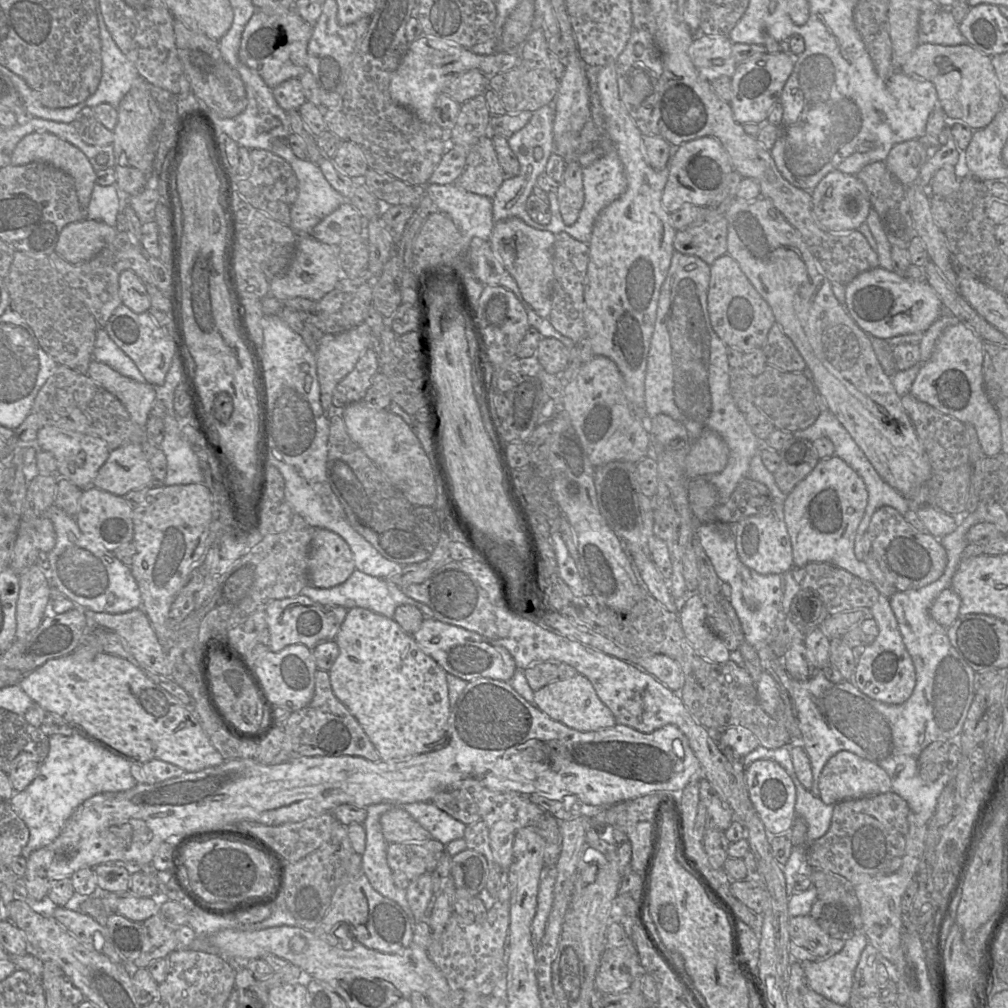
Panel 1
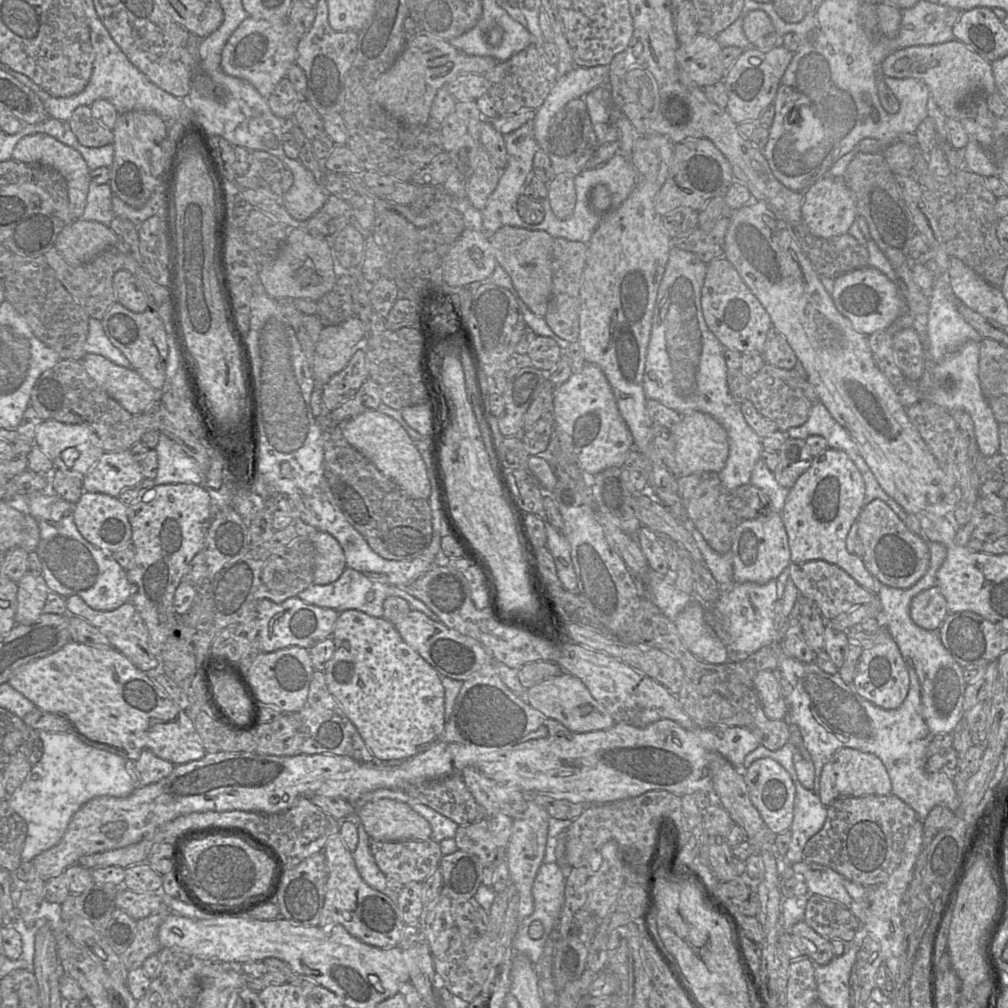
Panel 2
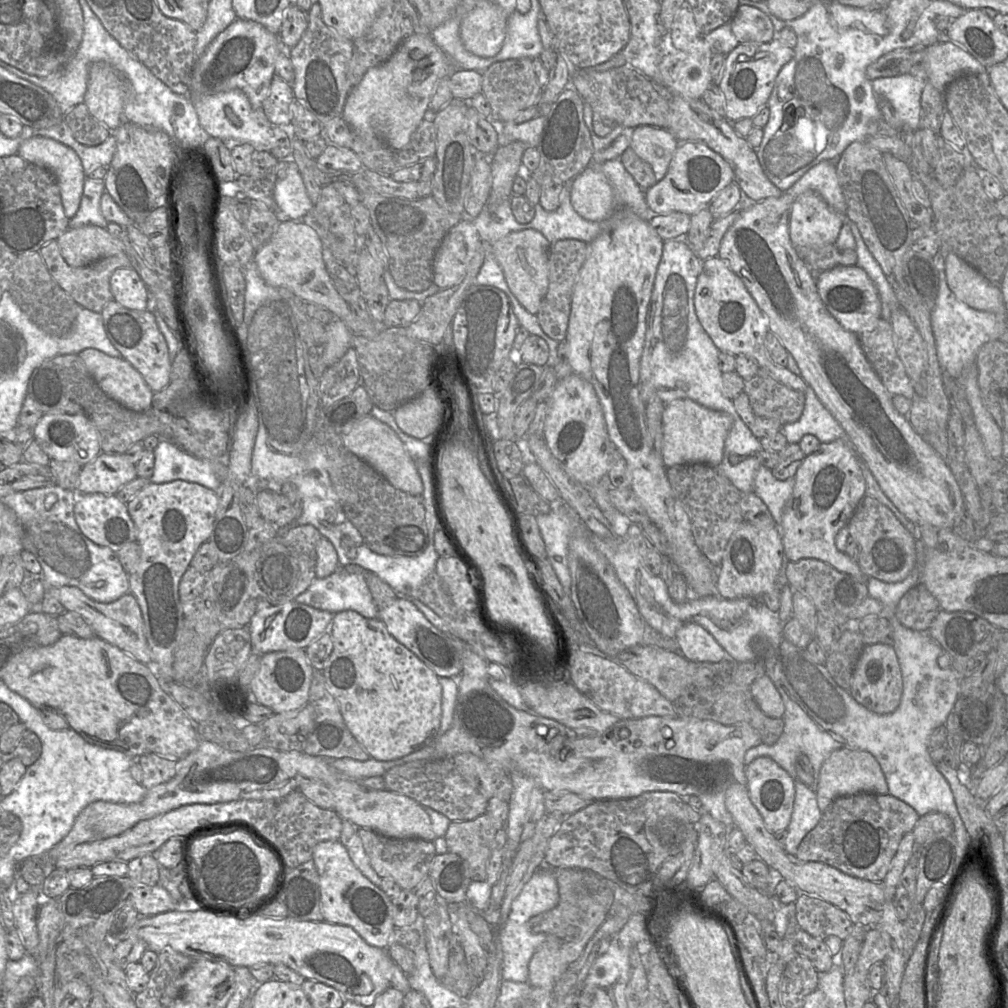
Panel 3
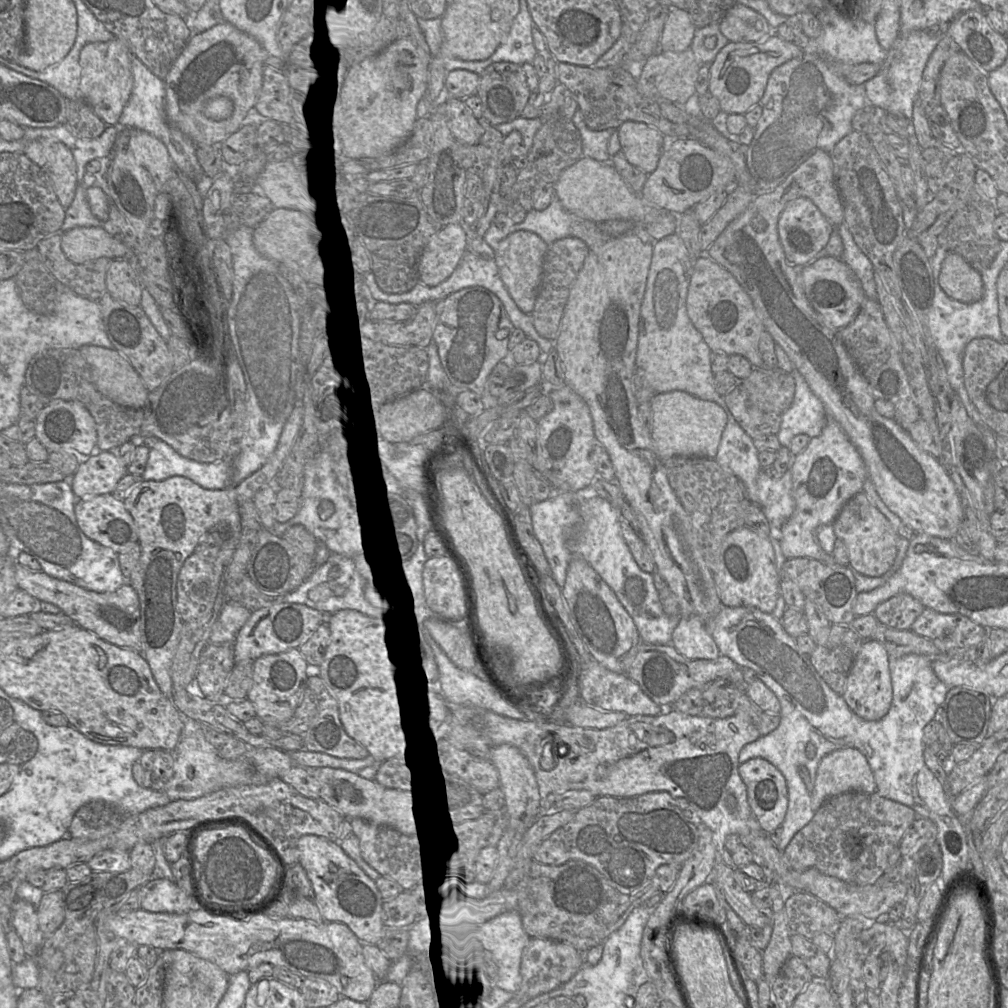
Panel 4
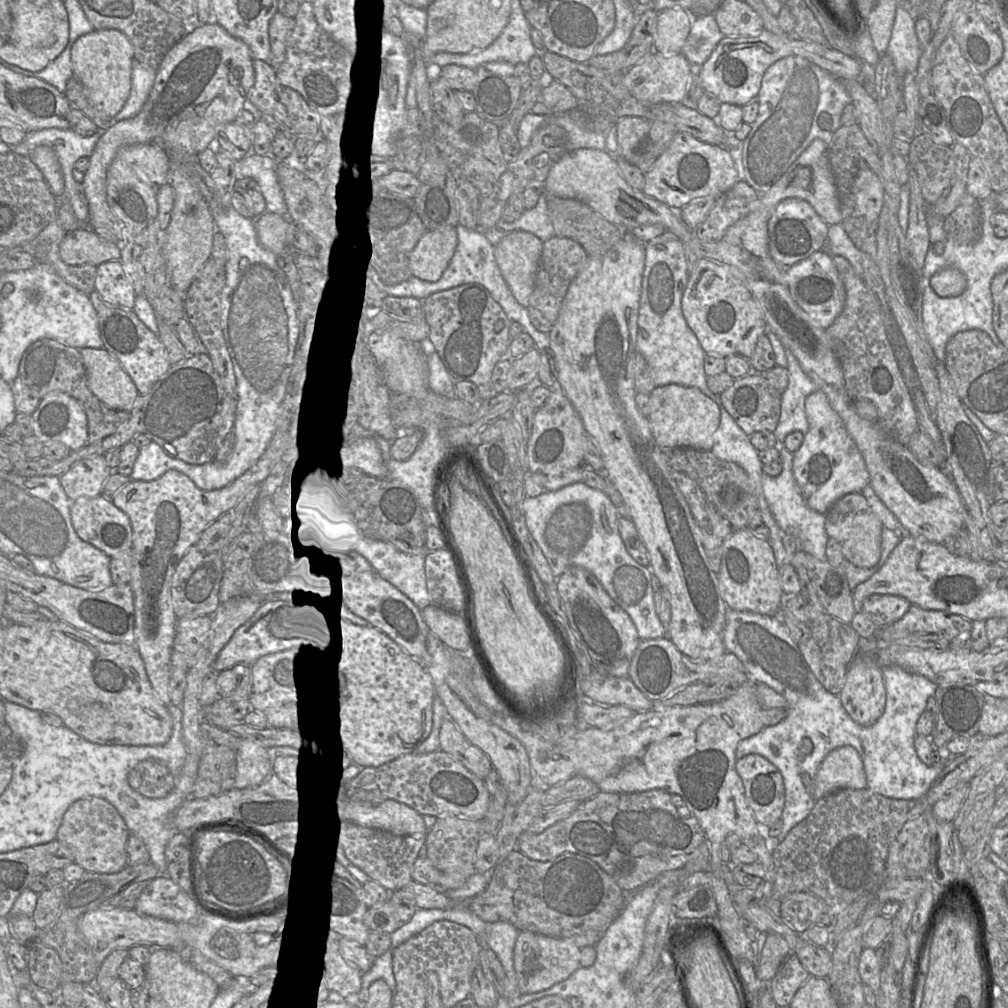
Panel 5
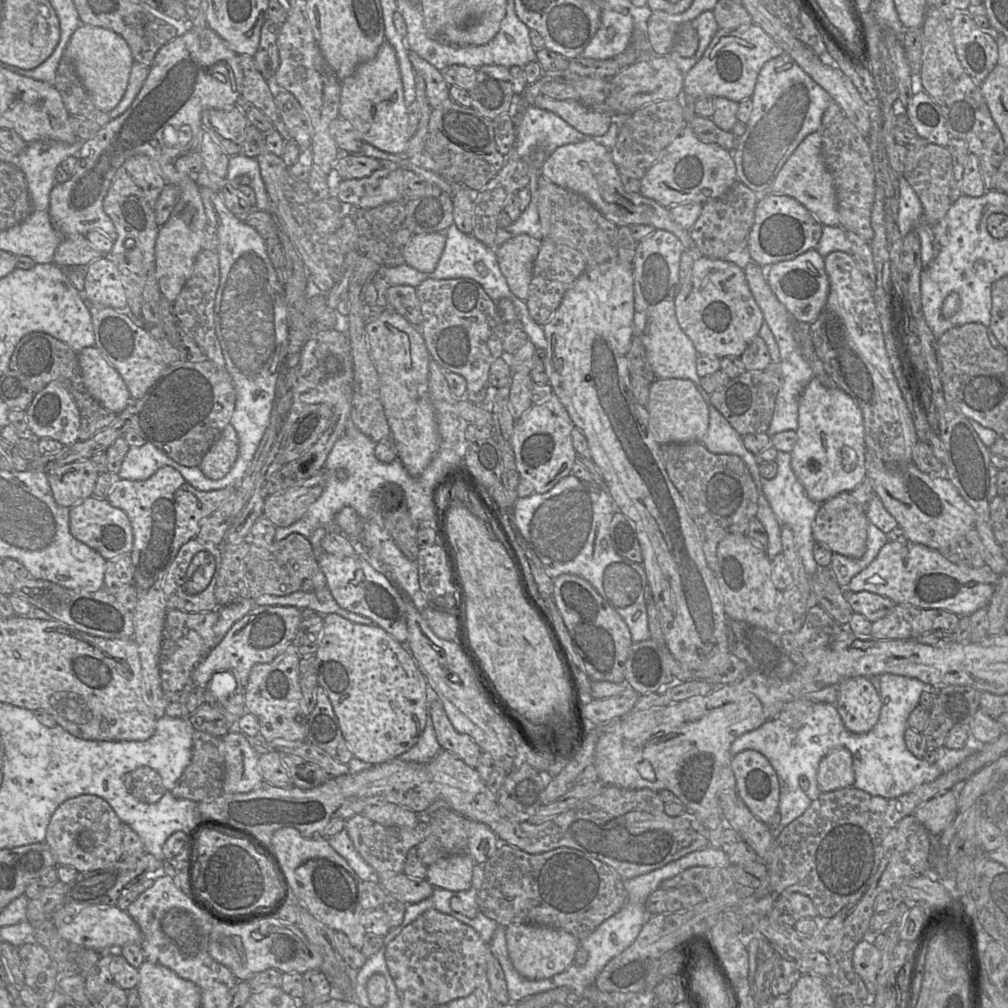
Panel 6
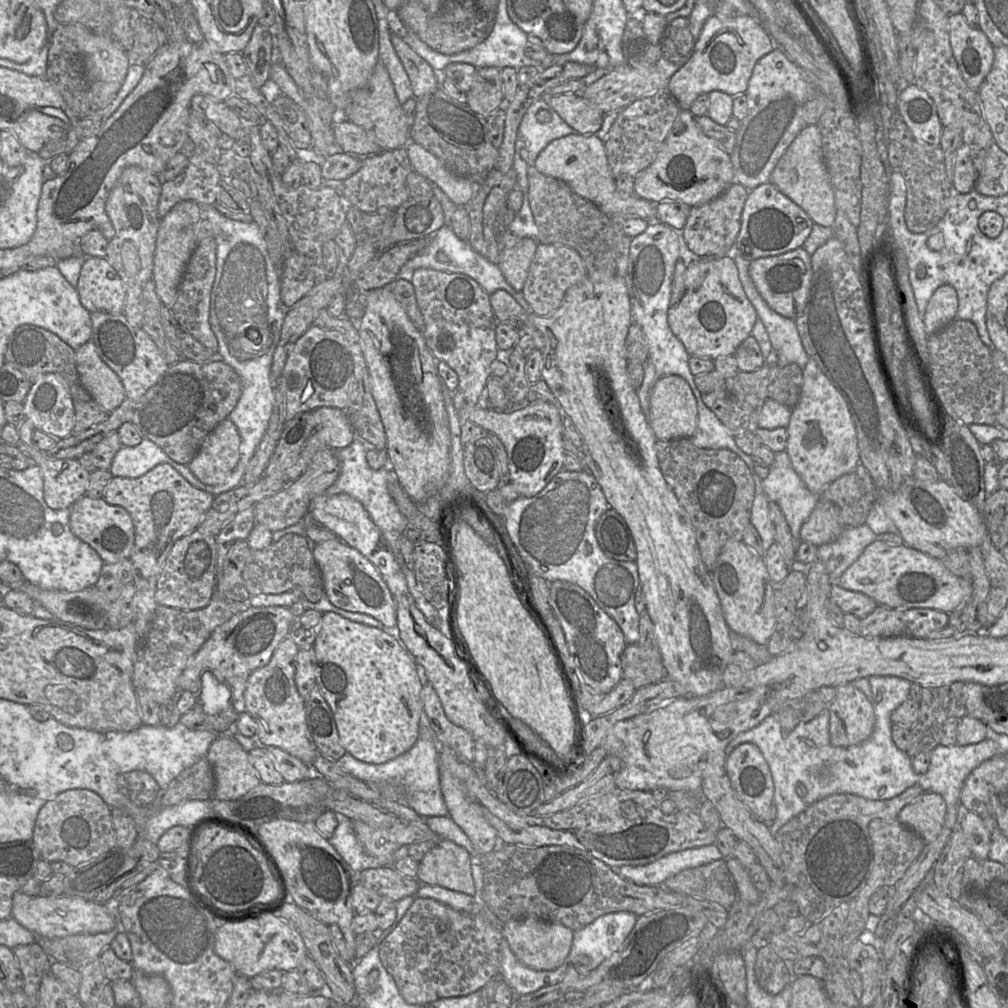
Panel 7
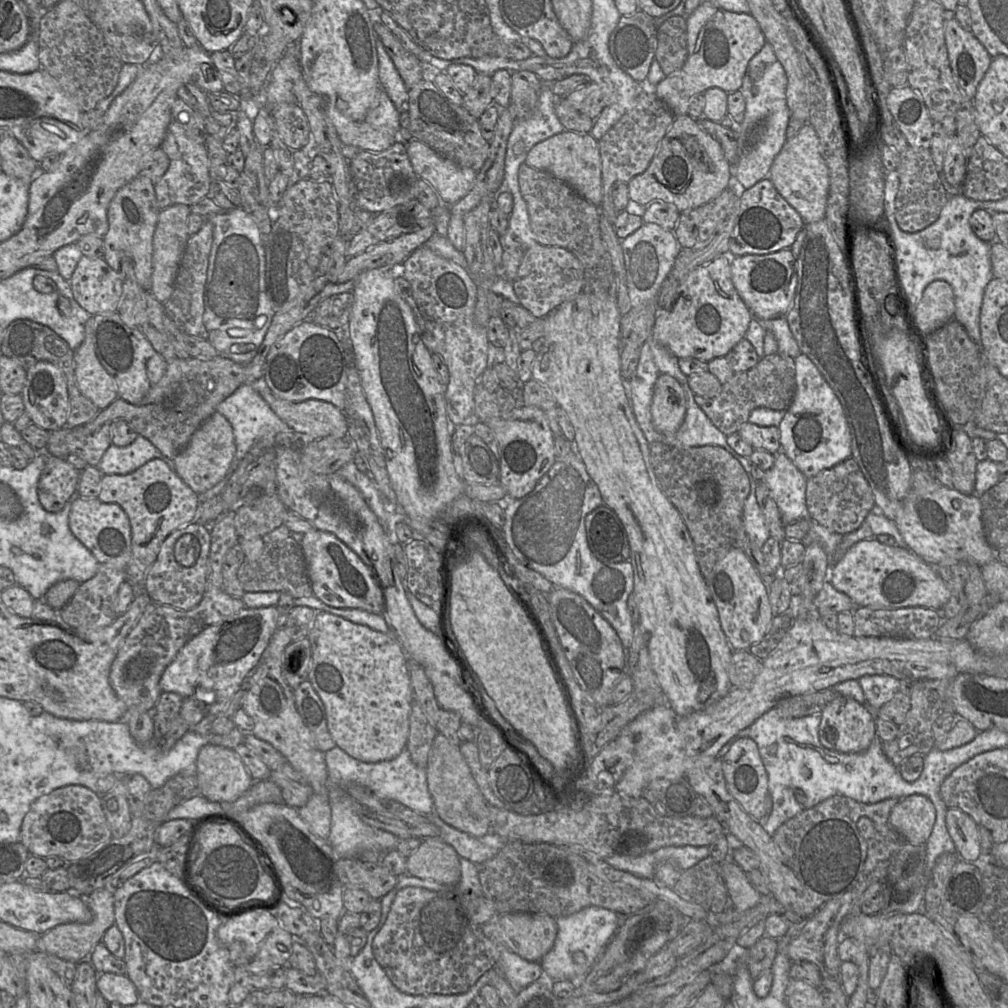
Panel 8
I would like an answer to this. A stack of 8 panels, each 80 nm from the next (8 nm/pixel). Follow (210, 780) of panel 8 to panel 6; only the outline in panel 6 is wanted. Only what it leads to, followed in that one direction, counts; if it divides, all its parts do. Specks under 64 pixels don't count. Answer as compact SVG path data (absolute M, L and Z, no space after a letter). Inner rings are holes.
M233 728L220 738L219 751L225 764L223 794L248 793L264 782L258 766L260 754L239 730Z

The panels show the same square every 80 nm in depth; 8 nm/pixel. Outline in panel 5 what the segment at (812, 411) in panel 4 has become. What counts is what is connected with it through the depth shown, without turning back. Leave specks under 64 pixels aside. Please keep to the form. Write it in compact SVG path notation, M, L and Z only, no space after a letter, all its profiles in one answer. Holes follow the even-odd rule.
M785 347L787 358L788 385L781 397L781 410L777 427L773 431L782 447L785 437L791 432L805 434L809 423L805 413L805 399L817 389L814 381L802 369L798 360Z

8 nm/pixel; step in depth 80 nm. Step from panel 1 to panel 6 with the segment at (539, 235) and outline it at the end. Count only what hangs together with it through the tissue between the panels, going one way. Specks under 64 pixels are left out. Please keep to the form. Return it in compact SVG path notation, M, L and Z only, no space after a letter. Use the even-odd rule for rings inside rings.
M520 234L497 247L500 270L510 290L521 300L528 298L533 264L541 246L541 240Z

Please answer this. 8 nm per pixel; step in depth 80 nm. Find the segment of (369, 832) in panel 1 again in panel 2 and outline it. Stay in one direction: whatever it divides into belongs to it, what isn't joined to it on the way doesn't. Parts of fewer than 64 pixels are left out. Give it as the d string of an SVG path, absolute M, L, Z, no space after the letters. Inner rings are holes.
M359 821L357 823L359 841L357 848L352 852L356 868L369 886L387 895L396 903L398 893L388 888L386 875L378 867L371 852L369 844L370 836L365 831L363 825Z

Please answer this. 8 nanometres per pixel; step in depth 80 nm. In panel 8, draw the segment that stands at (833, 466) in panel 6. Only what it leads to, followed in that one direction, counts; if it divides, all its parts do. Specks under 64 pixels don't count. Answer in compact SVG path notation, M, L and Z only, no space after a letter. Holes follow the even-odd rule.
M804 354L794 358L796 393L779 424L781 450L806 478L852 455L850 429L838 397L814 363Z

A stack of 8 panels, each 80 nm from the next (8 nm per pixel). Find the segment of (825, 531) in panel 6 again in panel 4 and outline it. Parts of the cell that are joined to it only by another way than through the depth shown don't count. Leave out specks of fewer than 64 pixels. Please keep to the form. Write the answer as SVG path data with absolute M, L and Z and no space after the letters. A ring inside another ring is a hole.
M863 492L846 502L832 526L837 539L842 540L847 548L850 568L865 576L887 578L895 570L897 530Z

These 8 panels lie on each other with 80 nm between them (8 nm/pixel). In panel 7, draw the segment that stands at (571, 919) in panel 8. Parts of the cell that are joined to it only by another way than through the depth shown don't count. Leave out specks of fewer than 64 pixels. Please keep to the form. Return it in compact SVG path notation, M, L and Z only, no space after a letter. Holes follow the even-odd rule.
M612 912L604 914L587 926L574 931L573 942L565 964L575 966L579 974L586 974L595 970L604 960L616 952L635 926L638 915L628 912ZM580 954L586 954L590 957L590 963L587 965L579 964L577 958Z

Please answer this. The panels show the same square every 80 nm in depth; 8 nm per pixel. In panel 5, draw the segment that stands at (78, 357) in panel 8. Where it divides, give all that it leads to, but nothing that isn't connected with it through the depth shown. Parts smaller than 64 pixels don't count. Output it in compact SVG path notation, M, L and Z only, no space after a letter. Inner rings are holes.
M105 348L79 351L91 392L111 409L130 411L139 392L119 360Z

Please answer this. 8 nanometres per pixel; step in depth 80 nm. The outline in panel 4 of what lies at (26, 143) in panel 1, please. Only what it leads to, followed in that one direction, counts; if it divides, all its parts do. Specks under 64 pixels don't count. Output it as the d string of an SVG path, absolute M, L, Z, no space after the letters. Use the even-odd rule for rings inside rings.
M38 139L27 146L24 154L48 173L57 198L66 210L74 200L79 183L71 150L61 142Z

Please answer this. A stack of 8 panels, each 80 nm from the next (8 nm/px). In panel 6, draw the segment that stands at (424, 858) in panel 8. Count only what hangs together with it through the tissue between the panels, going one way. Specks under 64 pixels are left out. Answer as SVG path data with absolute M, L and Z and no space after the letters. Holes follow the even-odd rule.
M469 853L445 857L428 866L426 880L435 888L468 890L472 886L474 864Z

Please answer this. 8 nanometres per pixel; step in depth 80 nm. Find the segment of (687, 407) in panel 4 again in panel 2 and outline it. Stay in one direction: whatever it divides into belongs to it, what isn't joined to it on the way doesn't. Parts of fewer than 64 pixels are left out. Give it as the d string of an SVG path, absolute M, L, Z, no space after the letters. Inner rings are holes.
M694 411L682 415L681 420L673 426L675 437L675 460L681 476L687 476L697 472L719 473L725 466L729 455L729 439L725 428L712 416Z

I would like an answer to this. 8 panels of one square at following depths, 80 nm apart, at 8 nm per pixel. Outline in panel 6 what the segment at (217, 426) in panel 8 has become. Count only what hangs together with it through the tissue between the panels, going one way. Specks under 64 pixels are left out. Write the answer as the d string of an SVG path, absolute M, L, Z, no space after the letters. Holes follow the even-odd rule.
M230 423L204 455L198 467L209 479L222 479L235 463L238 452L239 439Z

